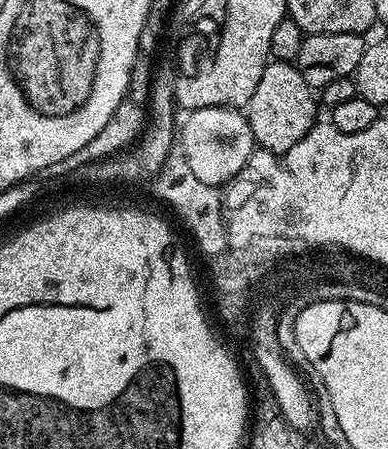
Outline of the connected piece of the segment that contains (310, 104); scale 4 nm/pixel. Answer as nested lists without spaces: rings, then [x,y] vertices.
[[[270,61],[265,65],[262,77],[254,89],[254,97],[250,97],[246,108],[255,146],[274,155],[283,155],[298,141],[302,141],[302,137],[306,137],[306,133],[317,122],[316,107],[318,108],[318,99],[314,94],[314,88],[304,79],[299,67],[288,61]]]

